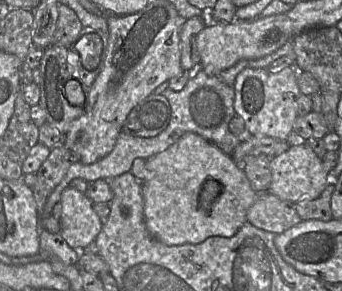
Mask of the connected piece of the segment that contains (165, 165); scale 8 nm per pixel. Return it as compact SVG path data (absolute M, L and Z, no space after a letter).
M185 133L173 145L146 160L146 179L142 182L144 197L144 216L147 230L158 241L165 245L199 244L208 237L232 237L247 222L247 211L256 201L259 193L252 189L241 166L238 166L231 156L225 154L212 143L195 133Z

